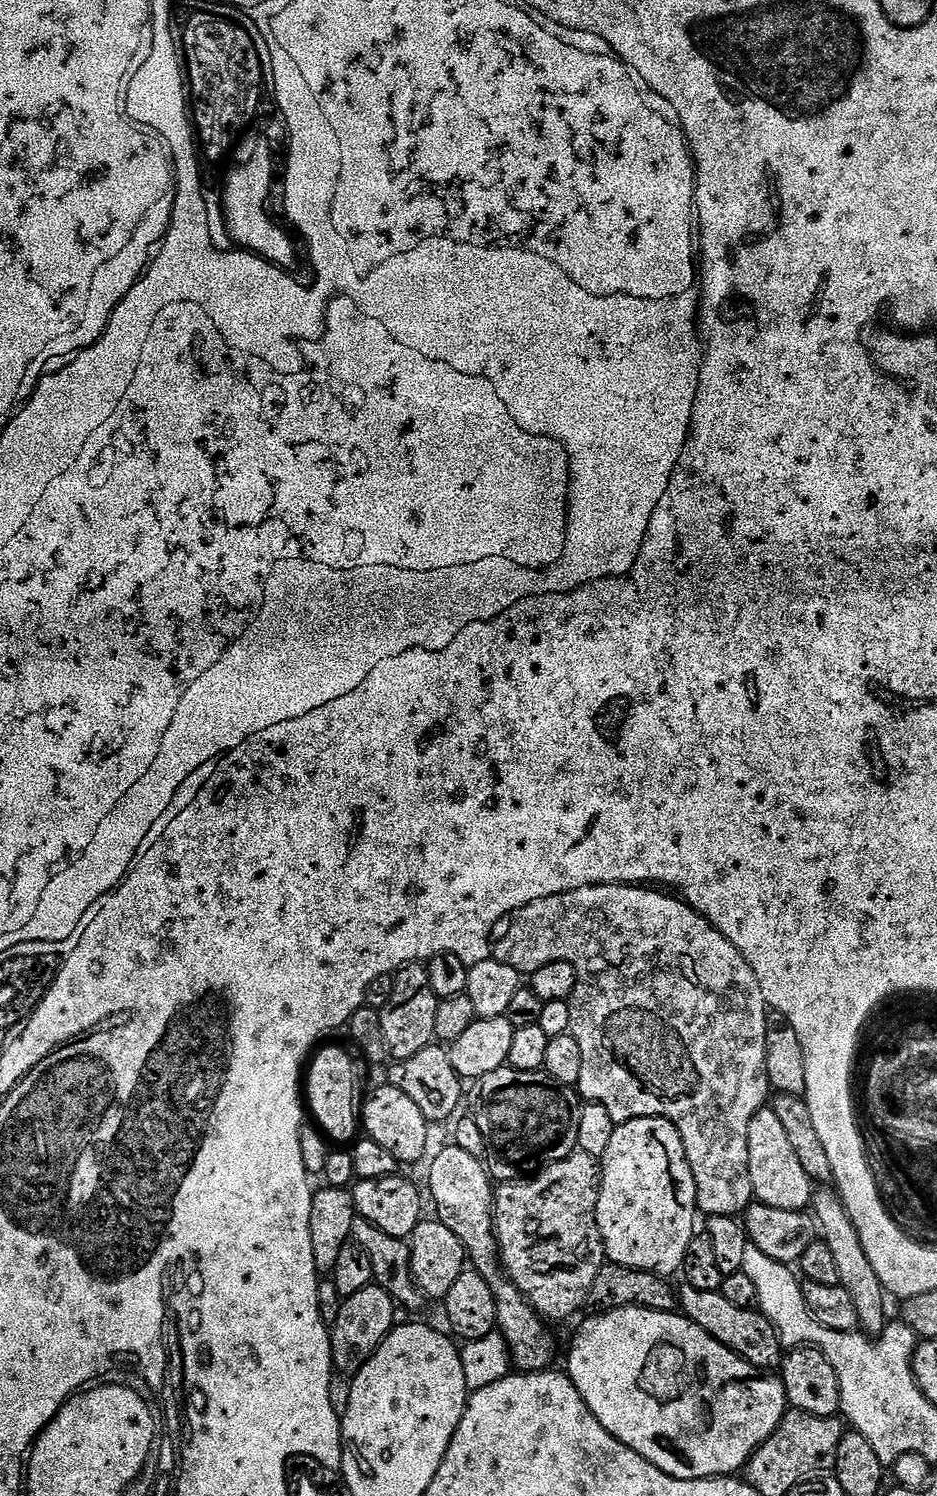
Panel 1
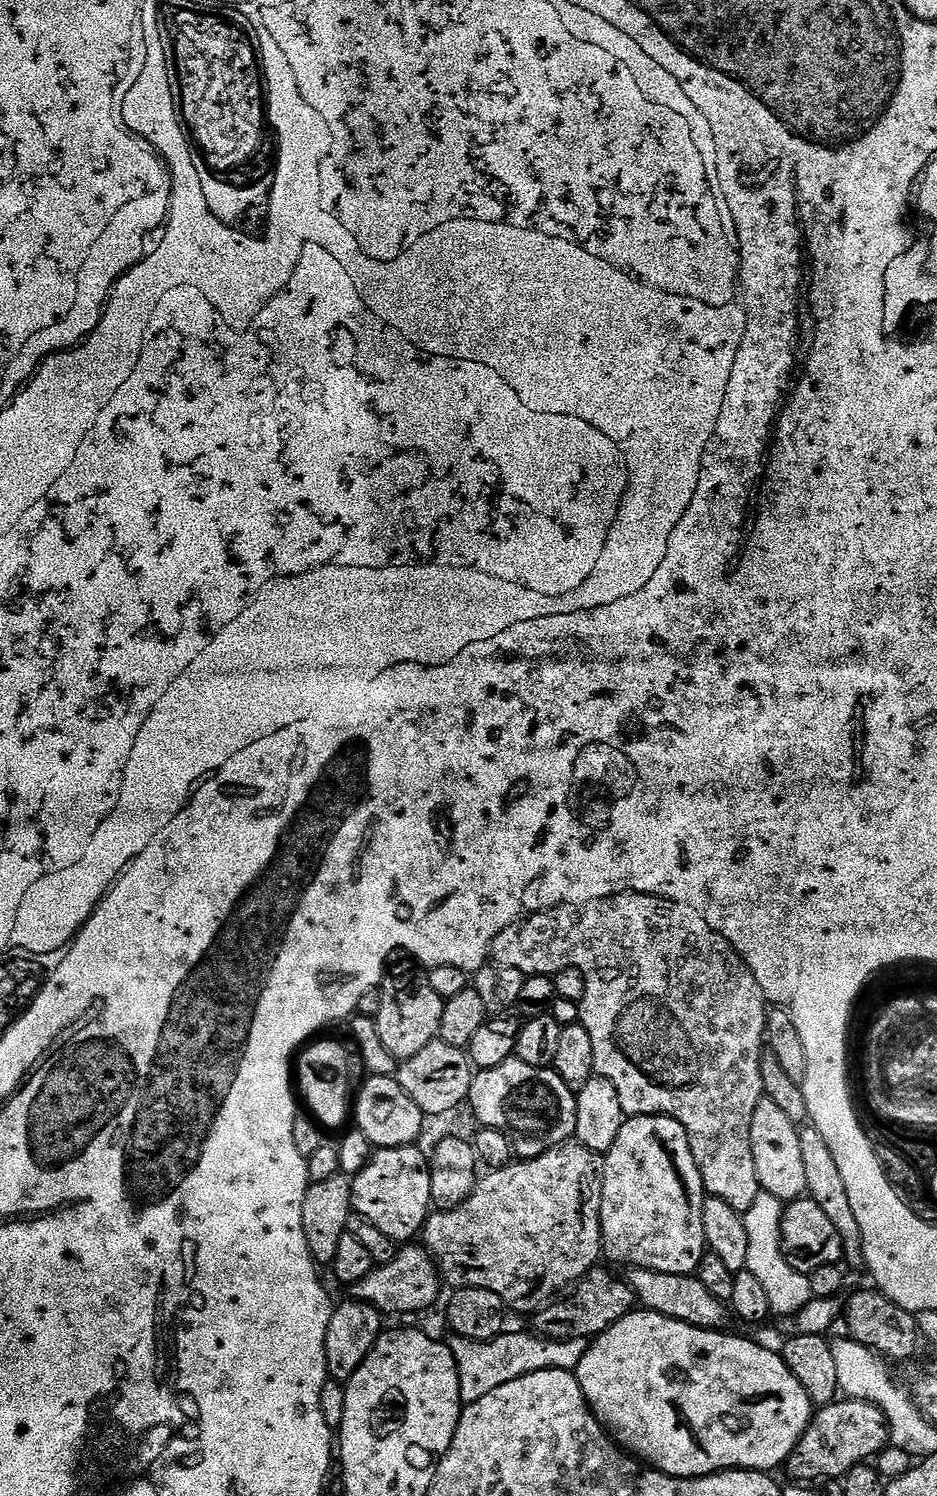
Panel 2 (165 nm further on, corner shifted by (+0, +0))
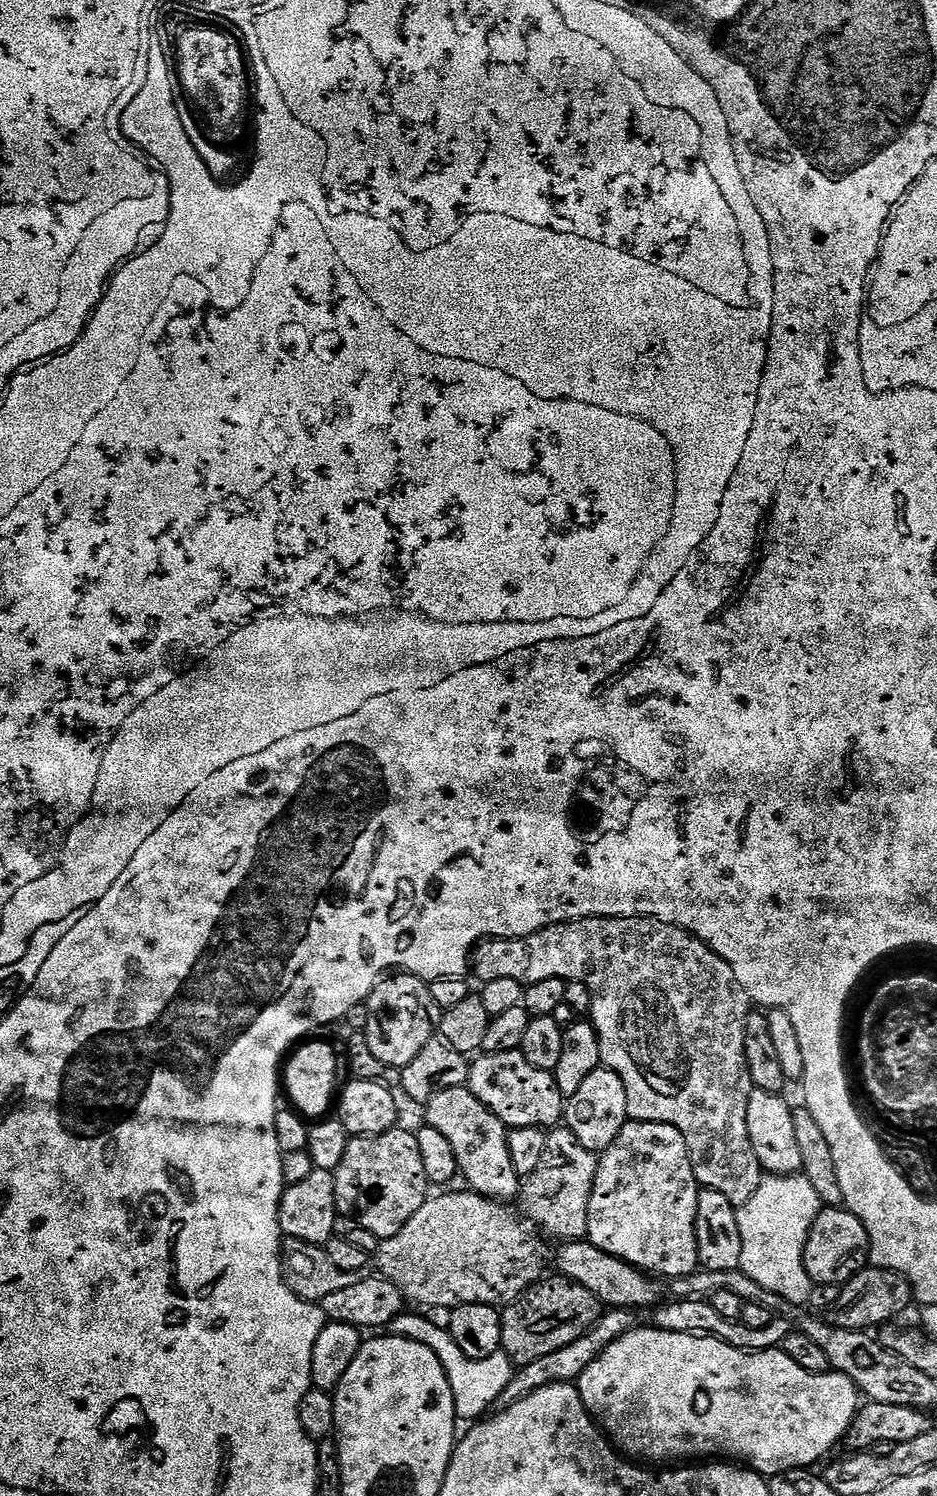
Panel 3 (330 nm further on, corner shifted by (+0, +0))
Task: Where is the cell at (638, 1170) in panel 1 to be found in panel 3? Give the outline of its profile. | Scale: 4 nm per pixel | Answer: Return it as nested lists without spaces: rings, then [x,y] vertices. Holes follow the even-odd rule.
[[[629,1122],[599,1157],[599,1162],[594,1190],[590,1194],[588,1243],[660,1278],[689,1276],[691,1272],[697,1271],[700,1259],[696,1241],[696,1215],[701,1187],[692,1169],[686,1138],[682,1138],[678,1129],[669,1124]]]

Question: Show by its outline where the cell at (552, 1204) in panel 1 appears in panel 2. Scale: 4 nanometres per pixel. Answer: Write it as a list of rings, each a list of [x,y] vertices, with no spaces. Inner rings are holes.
[[[569,1142],[551,1148],[538,1158],[513,1162],[487,1175],[457,1208],[436,1210],[429,1215],[422,1233],[423,1247],[435,1260],[449,1289],[490,1290],[502,1298],[505,1309],[535,1313],[601,1263],[600,1211],[604,1178],[597,1153]]]

